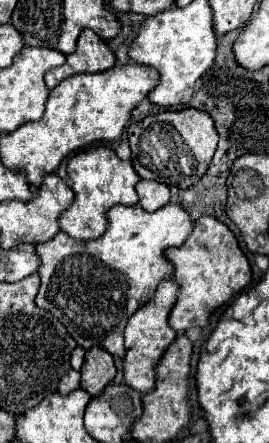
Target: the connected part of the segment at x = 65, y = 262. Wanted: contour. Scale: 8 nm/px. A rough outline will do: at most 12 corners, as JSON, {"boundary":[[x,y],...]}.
{"boundary":[[181,204],[109,210],[105,236],[37,244],[37,306],[89,350],[173,276]]}

